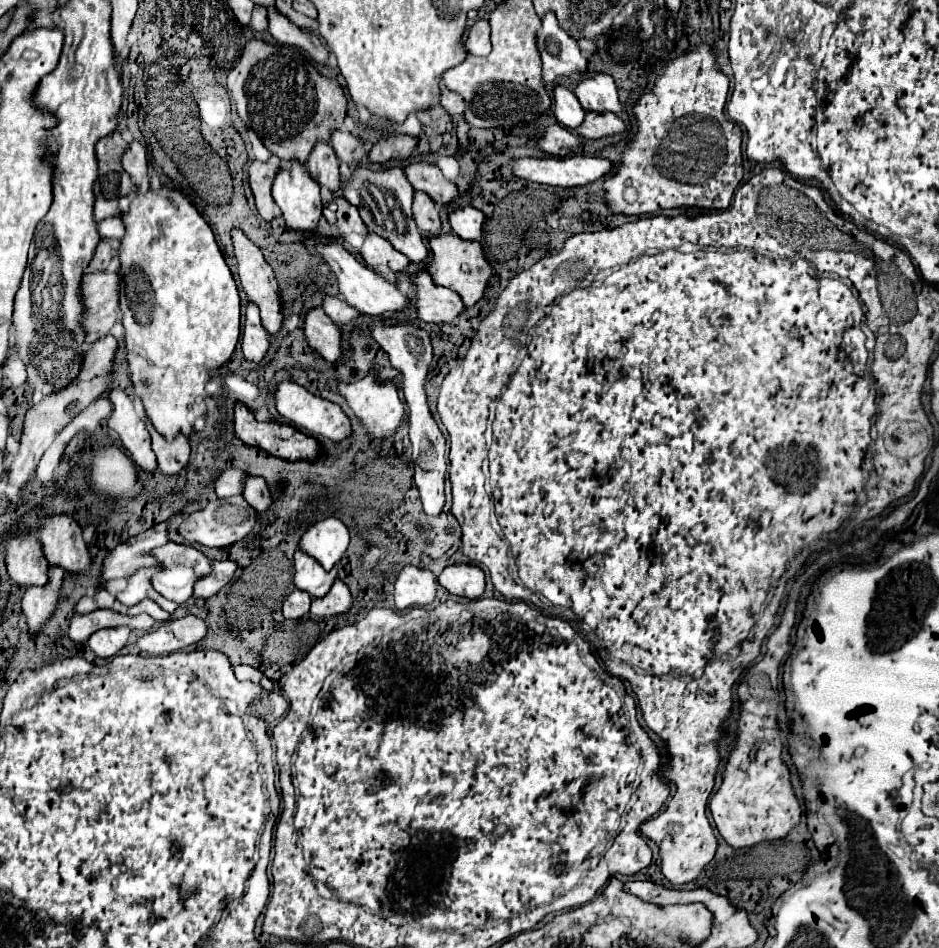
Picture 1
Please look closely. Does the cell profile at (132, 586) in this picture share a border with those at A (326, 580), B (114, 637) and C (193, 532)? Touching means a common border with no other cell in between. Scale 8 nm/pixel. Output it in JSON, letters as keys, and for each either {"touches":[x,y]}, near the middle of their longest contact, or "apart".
{"A":"apart","B":"apart","C":"apart"}

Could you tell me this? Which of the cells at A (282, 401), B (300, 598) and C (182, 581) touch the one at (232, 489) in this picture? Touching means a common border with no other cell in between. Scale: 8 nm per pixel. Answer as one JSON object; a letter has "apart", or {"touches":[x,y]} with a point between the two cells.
{"A":"apart","B":"apart","C":"apart"}

